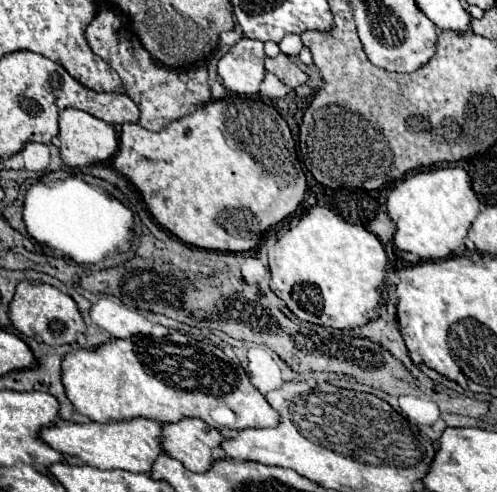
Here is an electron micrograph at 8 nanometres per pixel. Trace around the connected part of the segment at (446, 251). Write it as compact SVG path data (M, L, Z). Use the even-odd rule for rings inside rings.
M460 166L430 168L406 176L388 196L386 212L396 226L394 244L398 250L418 254L424 260L444 260L462 250L466 232L481 210L470 178Z

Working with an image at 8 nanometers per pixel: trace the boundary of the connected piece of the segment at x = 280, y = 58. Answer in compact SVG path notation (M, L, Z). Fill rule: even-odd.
M282 52L276 58L272 58L272 62L266 62L266 72L280 78L290 90L296 90L298 86L302 86L310 80L308 72L294 58L290 58L288 54L282 54Z

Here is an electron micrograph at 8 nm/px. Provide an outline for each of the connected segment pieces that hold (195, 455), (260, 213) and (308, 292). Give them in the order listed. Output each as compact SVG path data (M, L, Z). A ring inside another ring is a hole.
M182 418L178 422L164 422L160 424L160 428L162 428L162 434L160 434L162 452L170 458L176 458L192 472L206 472L210 468L210 462L214 460L212 450L220 450L220 444L224 440L224 436L220 436L216 428L208 426L200 418Z
M228 94L222 100L204 104L190 116L170 122L160 132L150 132L140 124L122 124L114 168L142 192L150 214L160 226L182 242L204 250L254 250L268 228L298 208L306 192L306 174L296 156L296 144L286 120L256 96ZM220 134L226 138L226 146L220 146Z
M314 206L307 211L300 218L291 221L288 232L278 238L278 242L268 252L268 264L272 274L270 288L302 322L322 324L340 330L364 326L372 318L372 310L378 306L388 256L380 240L364 226L348 224L342 216L322 206Z

